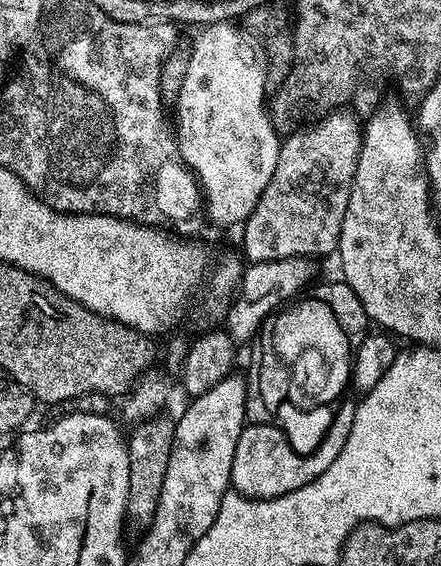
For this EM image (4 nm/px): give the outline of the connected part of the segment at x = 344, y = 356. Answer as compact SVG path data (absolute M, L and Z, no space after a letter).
M311 298L304 301L297 307L285 309L287 317L281 319L277 329L277 347L281 355L293 363L291 393L301 405L321 403L329 397L336 402L351 379L353 359L348 340L329 307Z

